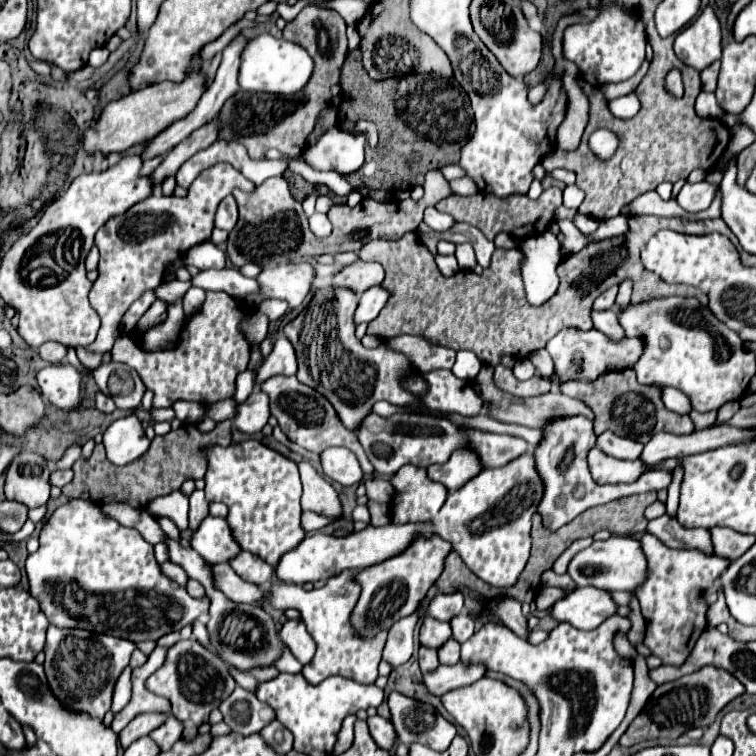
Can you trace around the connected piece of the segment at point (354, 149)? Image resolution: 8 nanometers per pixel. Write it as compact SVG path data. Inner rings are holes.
M335 126L323 134L315 146L309 146L303 158L313 170L333 170L343 176L353 174L365 164L365 136Z

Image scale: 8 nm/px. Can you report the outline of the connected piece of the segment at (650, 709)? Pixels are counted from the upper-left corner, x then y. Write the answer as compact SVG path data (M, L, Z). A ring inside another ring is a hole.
M705 666L699 672L683 676L675 682L661 684L649 698L645 710L631 722L627 732L621 736L619 744L633 746L633 744L655 740L655 738L675 740L691 728L707 728L715 722L717 714L741 694L745 694L745 686L737 678L733 678L733 674L729 674L727 670L721 670L715 666Z

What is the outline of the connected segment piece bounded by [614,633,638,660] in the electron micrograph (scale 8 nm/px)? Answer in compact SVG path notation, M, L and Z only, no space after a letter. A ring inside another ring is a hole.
M619 633L615 636L614 646L618 654L621 654L621 656L625 658L633 660L638 655L636 649L632 646L629 640L627 640L624 634L622 635ZM623 637L625 638L624 640Z

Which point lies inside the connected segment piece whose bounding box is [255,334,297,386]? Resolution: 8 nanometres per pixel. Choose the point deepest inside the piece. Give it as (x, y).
(282, 360)

